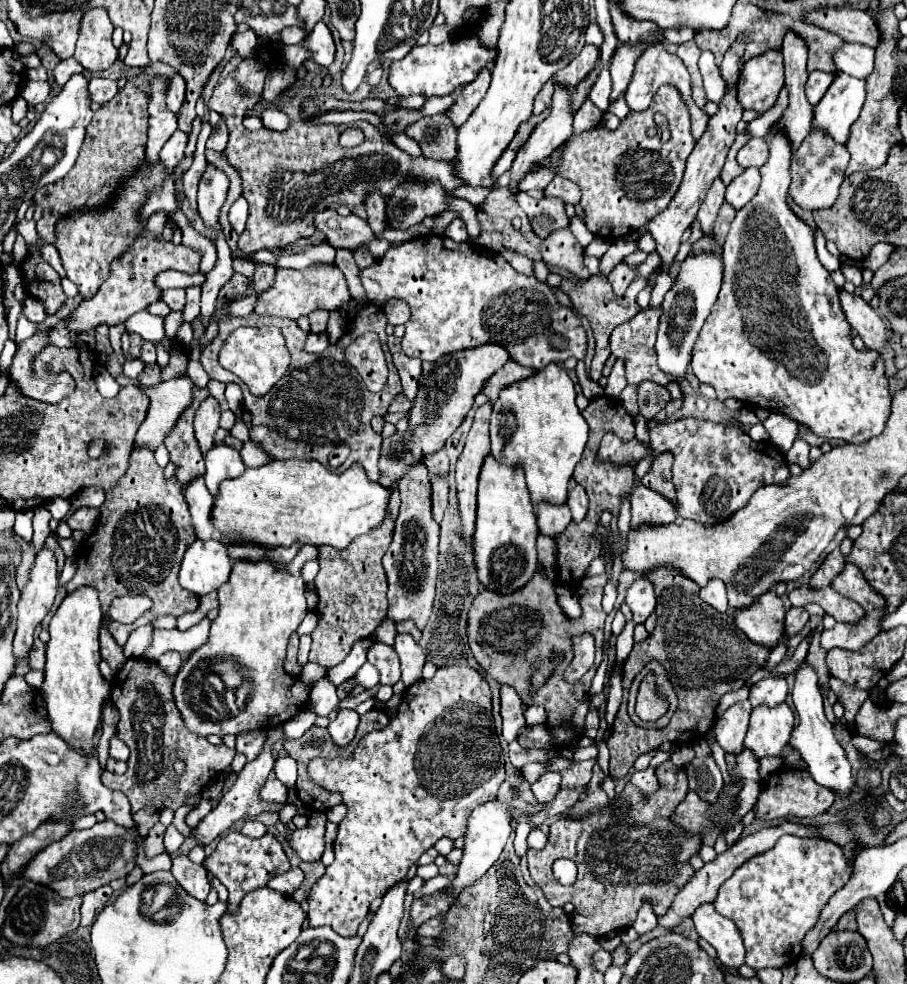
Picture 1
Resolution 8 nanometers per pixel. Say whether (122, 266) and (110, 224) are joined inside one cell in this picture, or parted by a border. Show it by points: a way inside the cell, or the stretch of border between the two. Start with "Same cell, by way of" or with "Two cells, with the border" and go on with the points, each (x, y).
Two cells, with the border (106, 277), (109, 276), (110, 264), (113, 262), (113, 259), (121, 255), (127, 247), (130, 247), (130, 244), (134, 243), (135, 238)

